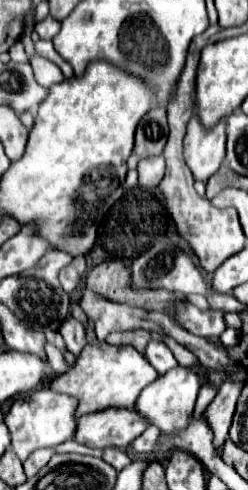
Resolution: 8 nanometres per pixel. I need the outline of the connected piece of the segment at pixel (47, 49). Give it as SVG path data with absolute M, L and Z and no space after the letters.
M38 40L36 44L34 44L34 48L36 48L36 54L38 56L42 56L42 58L48 58L50 62L54 62L60 70L62 70L62 74L64 74L64 78L72 78L72 68L68 66L68 62L54 50L54 46L52 46L52 42L48 42L48 40Z

